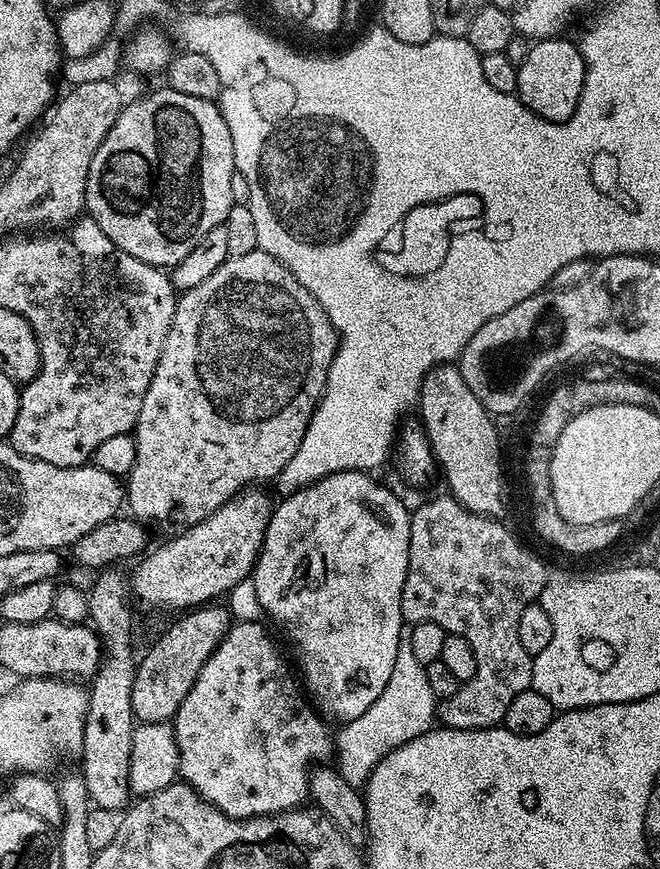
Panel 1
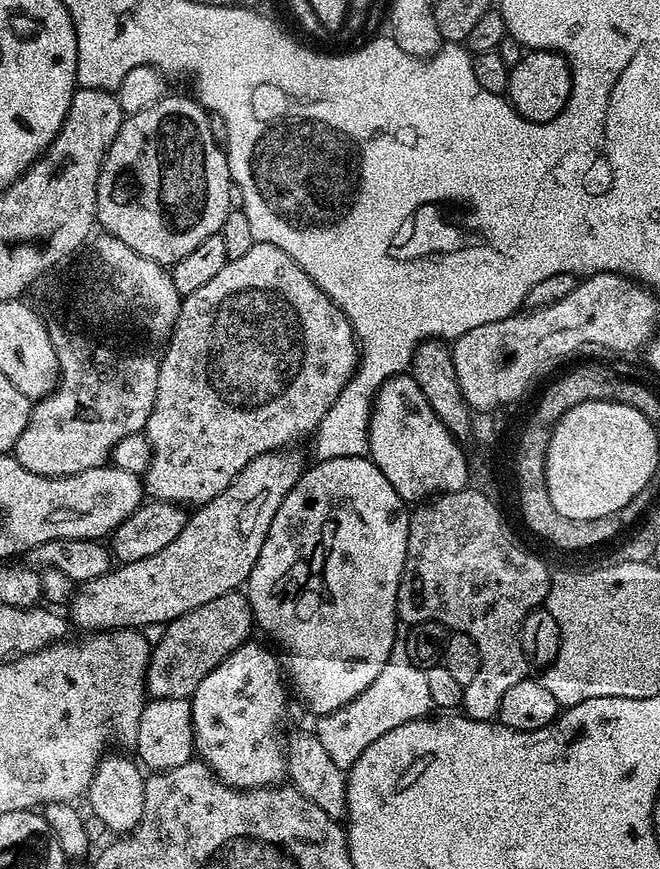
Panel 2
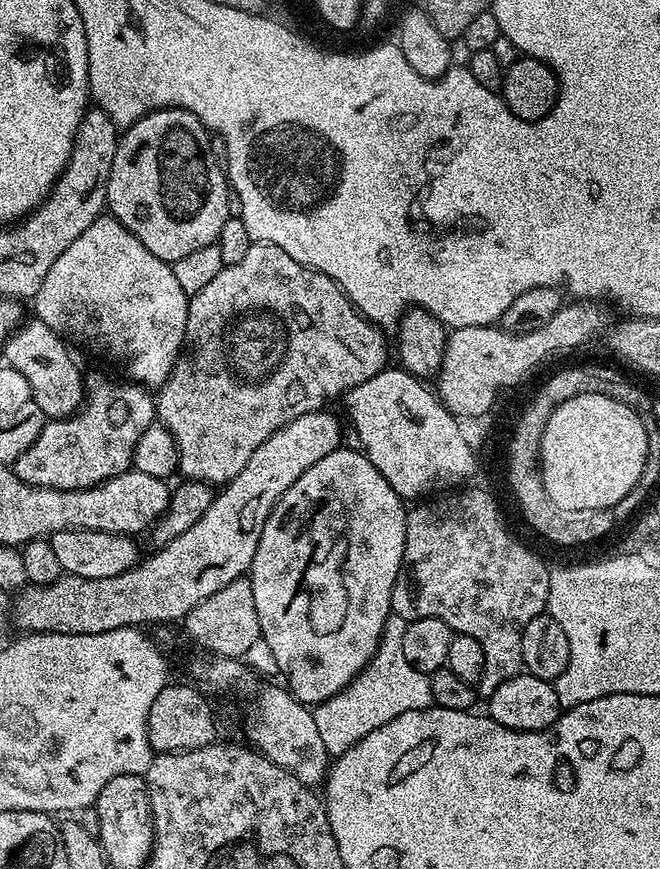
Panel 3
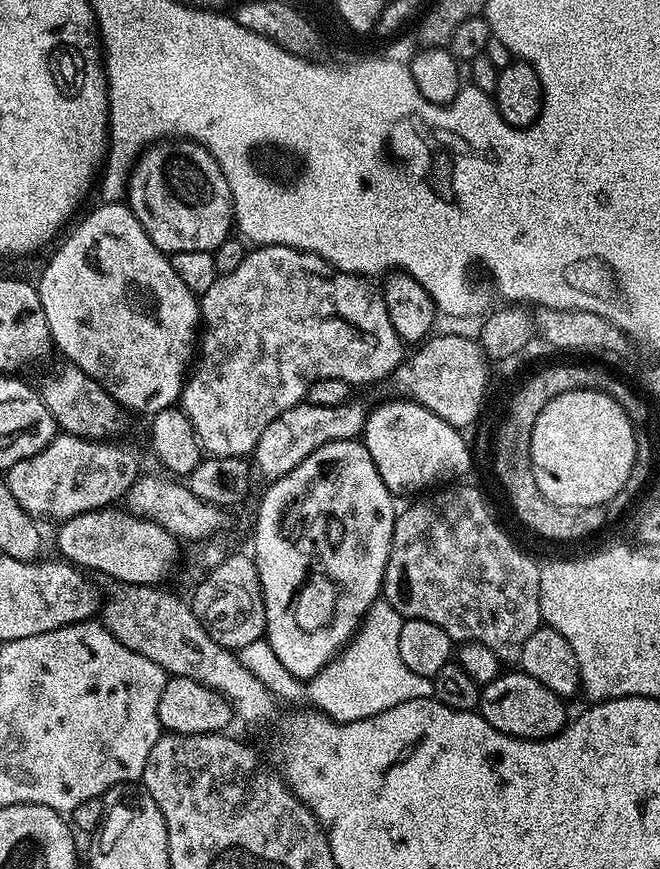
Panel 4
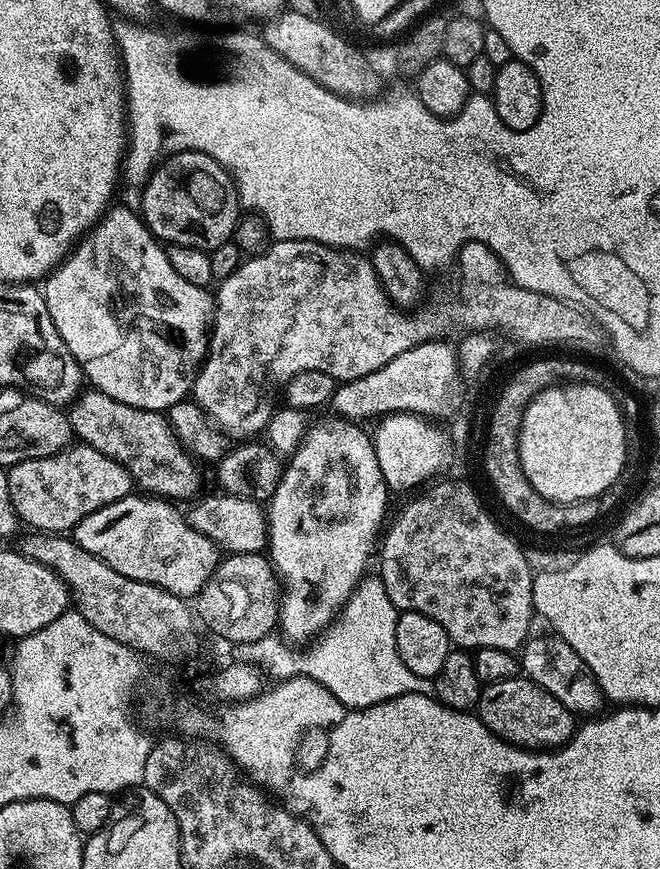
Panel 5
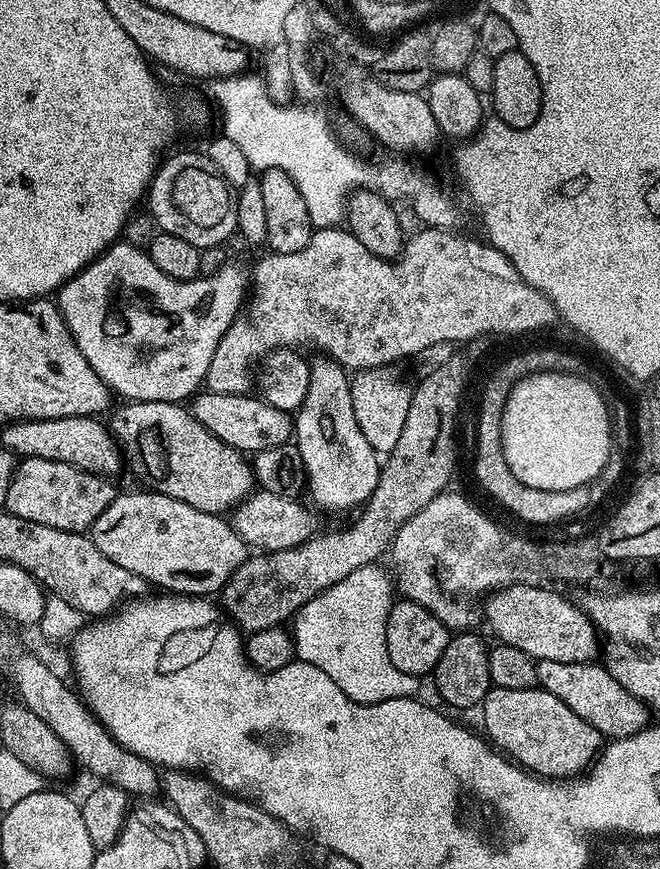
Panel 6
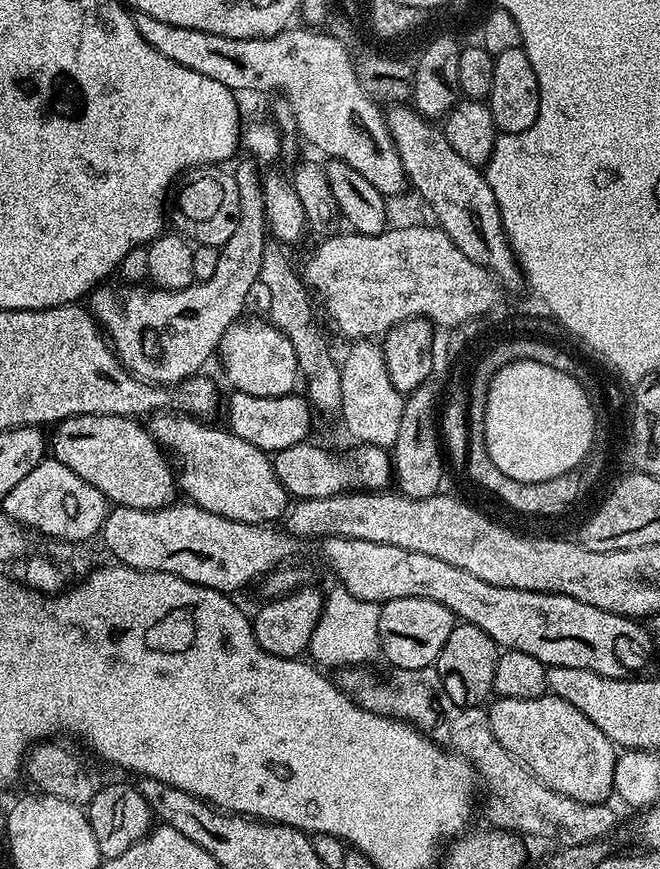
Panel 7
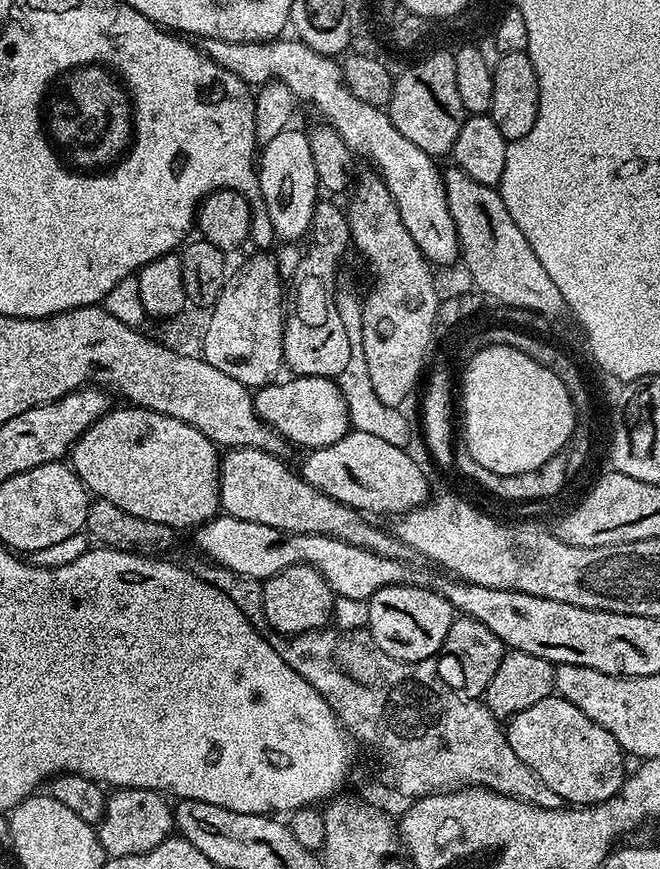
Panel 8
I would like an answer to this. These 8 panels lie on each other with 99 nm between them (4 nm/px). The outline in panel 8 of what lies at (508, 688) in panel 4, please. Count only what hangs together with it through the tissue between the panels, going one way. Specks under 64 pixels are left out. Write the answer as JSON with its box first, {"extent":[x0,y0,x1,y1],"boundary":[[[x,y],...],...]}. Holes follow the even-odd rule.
{"extent":[506,694,626,805],"boundary":[[[559,694],[542,698],[542,702],[534,702],[534,706],[511,717],[506,731],[510,750],[514,750],[514,754],[518,754],[518,758],[522,758],[522,762],[526,762],[526,766],[569,805],[601,804],[617,795],[624,785],[626,753],[614,734],[602,730],[598,722],[586,718],[578,706]]]}

